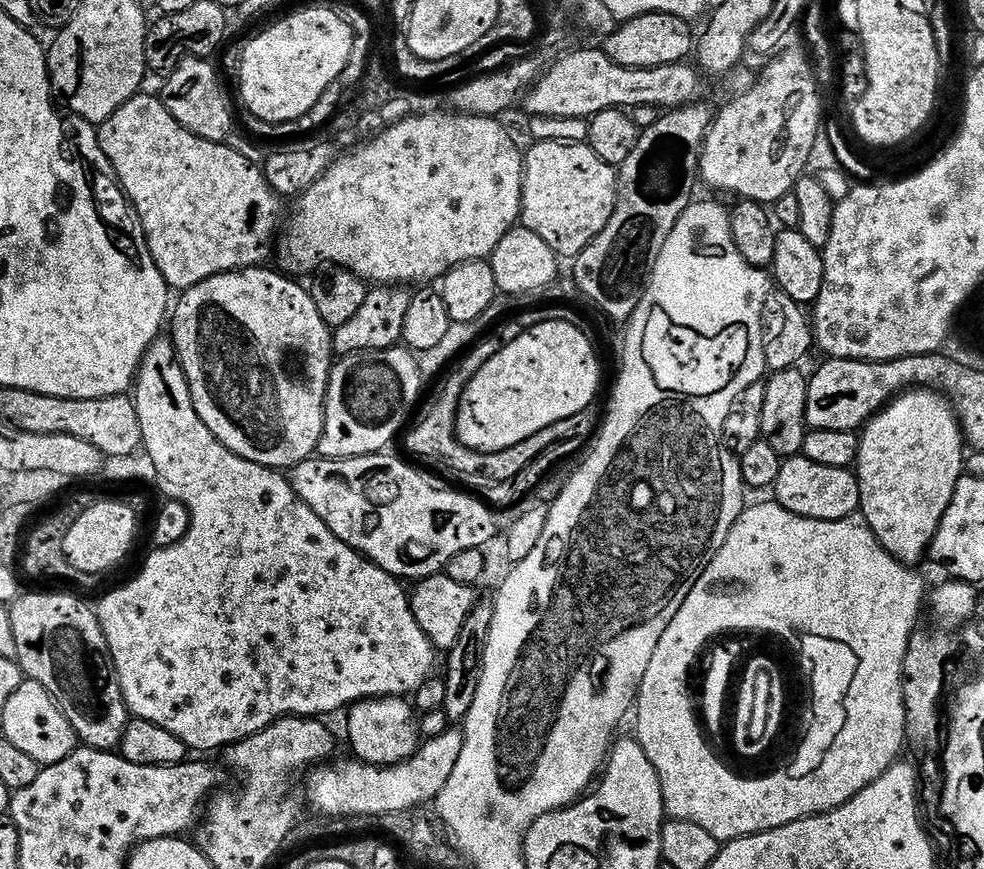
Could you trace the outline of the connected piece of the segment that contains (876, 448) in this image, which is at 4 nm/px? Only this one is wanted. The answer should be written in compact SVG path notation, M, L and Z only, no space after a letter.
M908 390L904 397L893 399L883 410L876 413L871 420L863 425L862 431L858 436L856 445L856 463L854 471L856 479L860 481L860 508L862 512L868 515L867 523L873 532L876 533L879 541L883 544L886 551L897 560L909 565L916 566L923 556L929 551L932 540L936 536L936 531L940 528L942 518L946 514L946 510L950 506L950 502L956 493L956 483L960 477L965 475L964 468L964 448L966 449L966 437L959 423L953 424L932 424L932 396L928 390Z

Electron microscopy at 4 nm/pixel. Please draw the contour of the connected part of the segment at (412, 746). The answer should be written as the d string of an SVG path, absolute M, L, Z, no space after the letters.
M402 696L365 698L353 705L348 716L348 740L366 764L398 764L417 751L418 724L412 721L413 705Z

